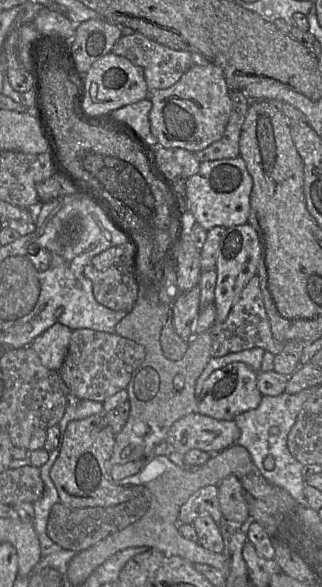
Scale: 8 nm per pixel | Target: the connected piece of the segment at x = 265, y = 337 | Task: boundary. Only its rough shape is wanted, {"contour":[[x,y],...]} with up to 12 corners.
{"contour":[[258,275],[215,323],[211,356],[255,347],[277,355]]}

